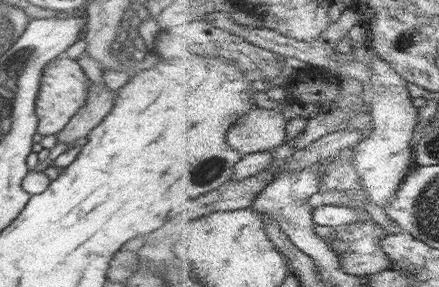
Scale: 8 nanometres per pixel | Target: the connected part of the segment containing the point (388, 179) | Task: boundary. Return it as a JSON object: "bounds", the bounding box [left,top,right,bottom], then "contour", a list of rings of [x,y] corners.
{"bounds":[353,55,420,209],"contour":[[[377,55],[368,65],[372,69],[372,81],[367,86],[363,85],[360,97],[365,104],[368,103],[367,108],[371,110],[376,127],[373,134],[355,151],[353,162],[360,172],[363,186],[368,190],[372,203],[386,209],[392,204],[396,194],[399,194],[401,185],[416,165],[417,154],[416,149],[412,148],[412,141],[416,137],[420,115],[408,91],[408,82],[388,61]]]}

